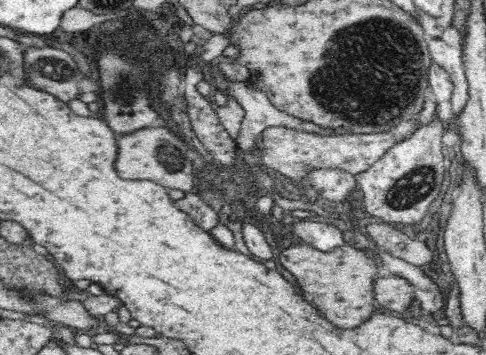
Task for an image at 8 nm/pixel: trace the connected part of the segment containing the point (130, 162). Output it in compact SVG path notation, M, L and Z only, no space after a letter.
M166 127L147 128L131 135L119 136L119 176L133 181L153 181L168 189L193 189L196 175L193 173L192 155L188 147Z

